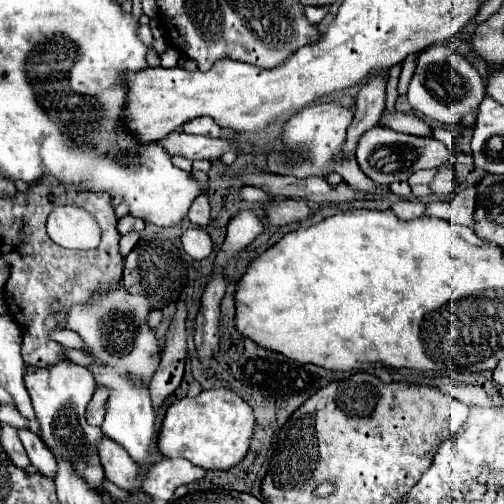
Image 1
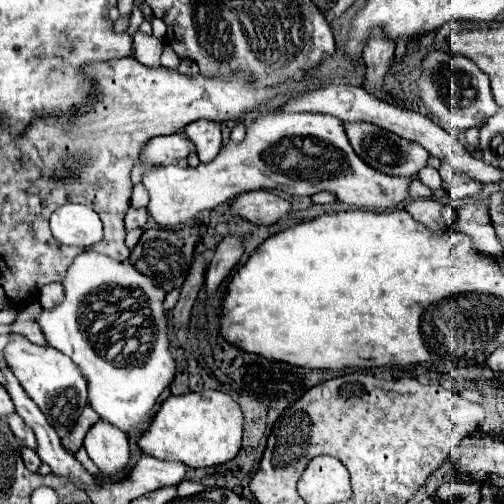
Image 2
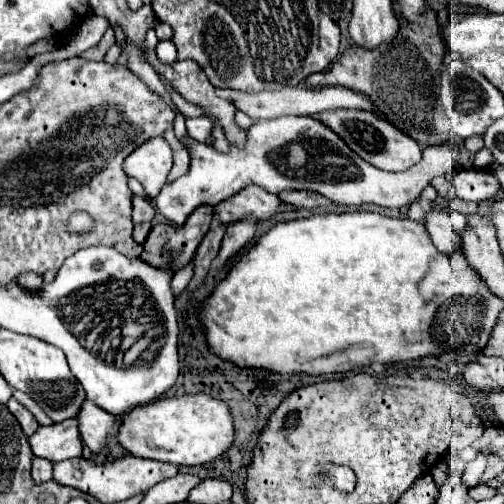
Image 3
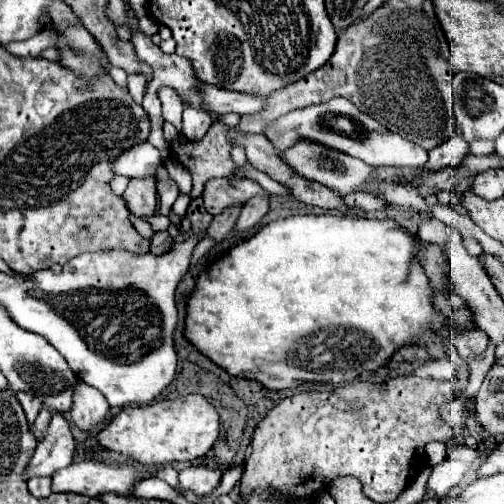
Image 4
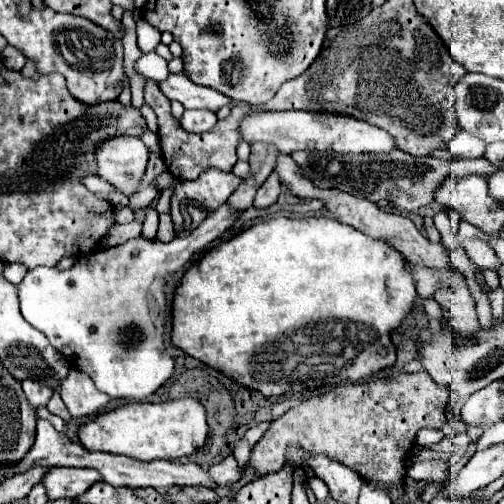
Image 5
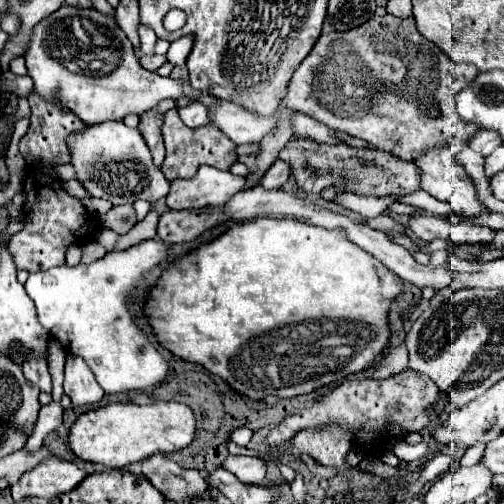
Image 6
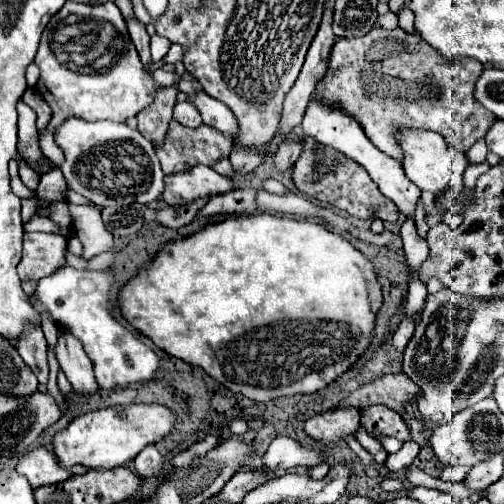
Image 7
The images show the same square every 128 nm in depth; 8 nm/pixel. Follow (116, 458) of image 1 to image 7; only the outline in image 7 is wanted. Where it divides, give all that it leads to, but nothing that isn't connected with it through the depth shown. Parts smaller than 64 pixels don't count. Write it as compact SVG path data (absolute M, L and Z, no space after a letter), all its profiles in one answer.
M58 326L56 358L76 392L94 394L98 390L98 384L94 380L92 362L88 354L84 352L82 342L76 336L72 336L72 332L68 332L64 326Z

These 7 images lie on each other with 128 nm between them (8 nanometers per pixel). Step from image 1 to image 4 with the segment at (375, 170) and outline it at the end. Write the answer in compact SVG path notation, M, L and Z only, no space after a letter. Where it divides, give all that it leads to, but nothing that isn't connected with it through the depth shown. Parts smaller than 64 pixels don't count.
M342 98L288 112L286 116L274 120L274 124L268 124L264 134L278 150L288 150L298 140L310 140L316 144L324 144L326 148L336 148L348 156L360 158L370 166L424 166L428 162L428 152L424 148L404 140L396 132L386 130L376 120L362 114L352 102Z

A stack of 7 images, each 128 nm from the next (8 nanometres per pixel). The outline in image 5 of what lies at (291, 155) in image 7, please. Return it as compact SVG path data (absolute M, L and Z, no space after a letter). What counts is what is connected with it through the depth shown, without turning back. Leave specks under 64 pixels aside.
M272 172L266 182L258 188L258 194L256 194L256 200L254 200L254 206L256 208L266 208L270 204L274 204L278 200L278 194L282 190L282 182L278 178L276 172Z

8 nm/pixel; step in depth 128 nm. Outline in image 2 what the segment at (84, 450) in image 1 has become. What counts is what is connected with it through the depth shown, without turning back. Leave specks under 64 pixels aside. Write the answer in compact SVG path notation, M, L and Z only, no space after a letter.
M20 334L10 336L10 342L4 348L4 360L12 374L18 378L20 386L26 390L26 394L38 404L48 422L56 428L58 436L66 436L72 424L76 424L84 406L88 404L86 400L88 386L76 364L56 348L32 344L28 338Z

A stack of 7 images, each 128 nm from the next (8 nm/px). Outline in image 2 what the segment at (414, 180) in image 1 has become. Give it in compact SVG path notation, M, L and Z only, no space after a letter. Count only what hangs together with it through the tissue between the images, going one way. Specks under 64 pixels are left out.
M424 168L424 170L420 172L420 182L424 182L426 186L430 186L432 190L442 188L442 176L440 176L440 172L434 170L434 168Z

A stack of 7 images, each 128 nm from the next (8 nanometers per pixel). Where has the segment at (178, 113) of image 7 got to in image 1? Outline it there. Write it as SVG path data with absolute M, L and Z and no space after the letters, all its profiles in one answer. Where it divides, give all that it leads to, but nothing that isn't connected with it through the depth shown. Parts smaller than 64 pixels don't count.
M194 118L194 120L186 122L182 126L182 130L186 134L200 134L200 136L208 136L208 138L220 138L224 134L224 130L210 118Z

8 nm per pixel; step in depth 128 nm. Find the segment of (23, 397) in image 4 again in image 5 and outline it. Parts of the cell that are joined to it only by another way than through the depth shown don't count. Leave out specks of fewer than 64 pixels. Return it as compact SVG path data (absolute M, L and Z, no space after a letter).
M24 380L24 382L22 382L22 388L24 388L30 404L36 406L36 408L38 408L38 406L46 406L48 400L52 398L52 392L54 392L52 388L48 388L46 384L40 384L40 382L36 382L36 380Z

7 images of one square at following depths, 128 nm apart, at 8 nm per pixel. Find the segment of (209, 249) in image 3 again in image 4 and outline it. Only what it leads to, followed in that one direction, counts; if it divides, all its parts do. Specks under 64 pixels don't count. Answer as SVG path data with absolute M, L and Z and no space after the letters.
M236 204L236 206L226 208L218 216L214 216L212 224L208 226L208 236L216 238L216 242L222 242L232 232L232 226L236 224L240 212L242 212L242 204Z

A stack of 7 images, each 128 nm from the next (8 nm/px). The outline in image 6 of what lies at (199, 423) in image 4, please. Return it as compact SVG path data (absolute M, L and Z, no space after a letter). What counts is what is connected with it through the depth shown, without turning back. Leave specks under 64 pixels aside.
M152 402L146 406L138 404L108 404L96 410L88 410L78 416L68 434L68 448L84 462L104 464L106 468L124 468L128 464L144 460L144 456L152 456L156 452L174 452L192 442L196 434L196 418L194 412L186 404L178 402Z

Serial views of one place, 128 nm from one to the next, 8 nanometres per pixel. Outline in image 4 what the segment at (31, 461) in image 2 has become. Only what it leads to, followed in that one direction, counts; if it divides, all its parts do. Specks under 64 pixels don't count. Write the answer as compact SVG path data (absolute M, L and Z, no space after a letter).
M42 476L42 478L32 478L32 480L28 480L28 490L30 490L32 496L36 496L36 498L47 498L52 493L51 477Z

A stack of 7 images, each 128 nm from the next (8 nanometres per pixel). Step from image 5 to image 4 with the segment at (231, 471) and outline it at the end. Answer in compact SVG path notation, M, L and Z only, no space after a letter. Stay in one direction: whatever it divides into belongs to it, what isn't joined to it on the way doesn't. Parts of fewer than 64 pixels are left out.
M188 466L180 472L180 486L184 490L192 490L198 496L210 494L222 480L222 470L206 468L206 466Z

